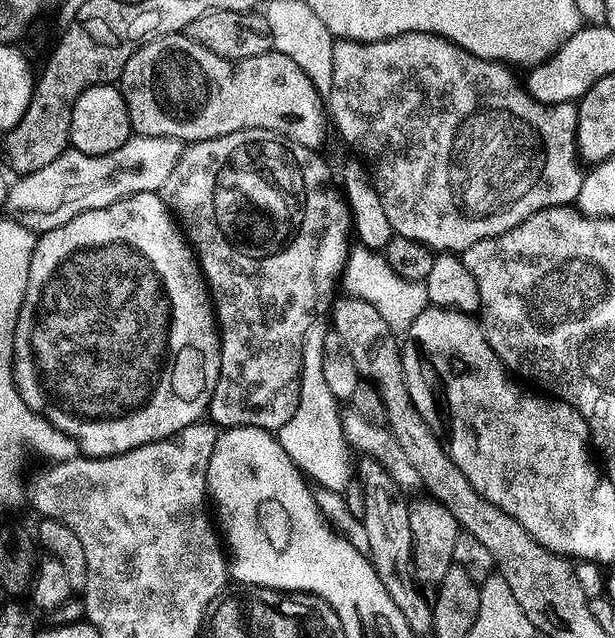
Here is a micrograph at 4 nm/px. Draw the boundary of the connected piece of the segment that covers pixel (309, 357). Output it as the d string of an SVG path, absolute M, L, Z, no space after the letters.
M313 328L313 332L307 332L307 338L303 338L301 397L297 400L293 417L279 429L279 439L283 450L287 450L287 454L293 459L293 465L300 472L314 485L322 484L327 491L337 494L344 493L351 483L351 448L346 444L341 429L341 414L339 401L331 394L323 375L321 328Z

